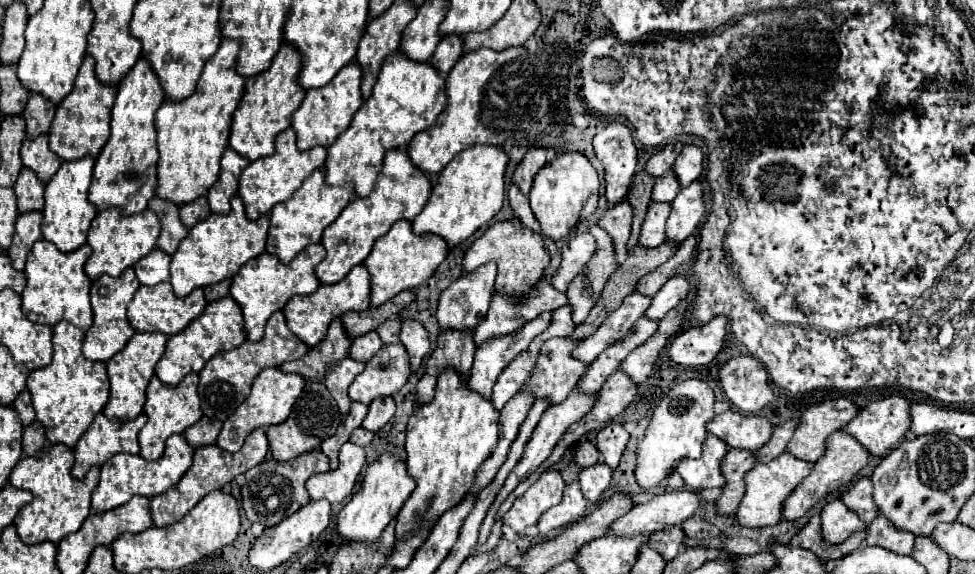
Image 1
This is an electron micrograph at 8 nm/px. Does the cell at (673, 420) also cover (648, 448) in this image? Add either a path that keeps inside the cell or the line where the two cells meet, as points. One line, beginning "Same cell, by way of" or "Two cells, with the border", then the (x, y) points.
Same cell, by way of (658, 433)

